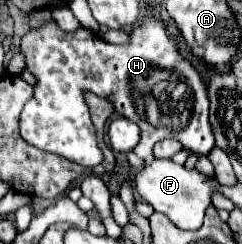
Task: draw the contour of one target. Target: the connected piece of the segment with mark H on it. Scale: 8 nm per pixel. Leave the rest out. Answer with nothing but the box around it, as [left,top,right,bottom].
[19,16,215,167]

